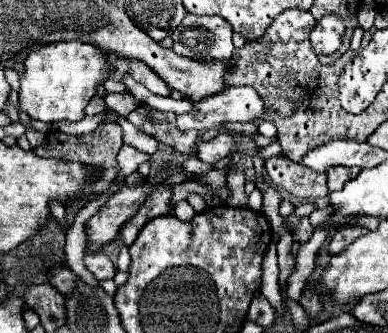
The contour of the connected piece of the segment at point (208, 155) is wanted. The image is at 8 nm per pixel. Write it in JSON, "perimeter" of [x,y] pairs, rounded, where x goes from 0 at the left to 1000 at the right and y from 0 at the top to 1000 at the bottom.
{"perimeter":[[[567,399],[567,405],[557,405],[552,417],[541,417],[541,423],[531,423],[531,429],[515,423],[515,429],[505,435],[505,459],[500,459],[500,465],[505,465],[515,483],[557,489],[557,483],[588,471],[603,447],[608,447],[603,417],[598,417],[588,399]]]}

